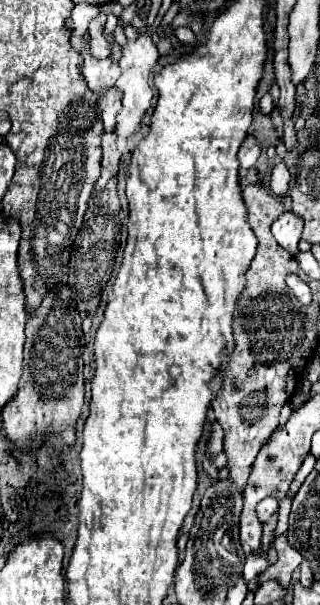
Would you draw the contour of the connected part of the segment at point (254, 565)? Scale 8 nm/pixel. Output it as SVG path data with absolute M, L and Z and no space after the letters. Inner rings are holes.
M247 555L247 561L245 561L245 571L243 571L243 579L245 583L249 583L251 579L255 579L259 573L263 573L265 569L269 567L269 561L263 557L263 555Z

